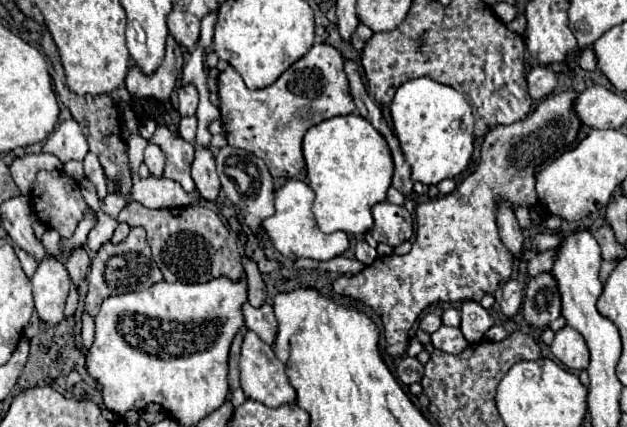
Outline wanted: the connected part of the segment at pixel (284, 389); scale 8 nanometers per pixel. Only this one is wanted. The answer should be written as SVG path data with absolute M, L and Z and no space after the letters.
M245 331L239 371L241 371L241 389L245 391L247 399L259 401L267 407L279 407L279 405L285 405L285 403L295 403L297 393L295 393L295 389L291 387L291 383L287 379L283 363L275 357L273 347L263 343L253 331Z

